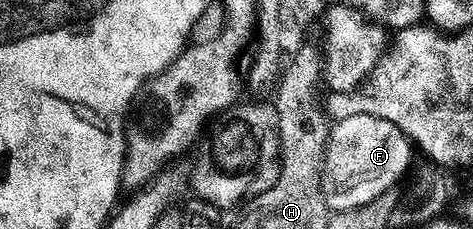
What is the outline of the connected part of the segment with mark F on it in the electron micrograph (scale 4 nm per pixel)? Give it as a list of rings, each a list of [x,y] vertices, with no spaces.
[[[358,114],[335,122],[329,128],[320,166],[320,193],[329,210],[370,203],[370,199],[393,188],[408,167],[408,149],[410,142],[404,132],[386,119]]]

